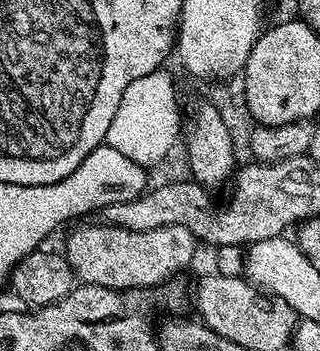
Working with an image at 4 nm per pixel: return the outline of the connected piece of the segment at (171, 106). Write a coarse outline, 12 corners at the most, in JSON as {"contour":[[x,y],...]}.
{"contour":[[166,69],[120,97],[105,146],[150,169],[181,127]]}

